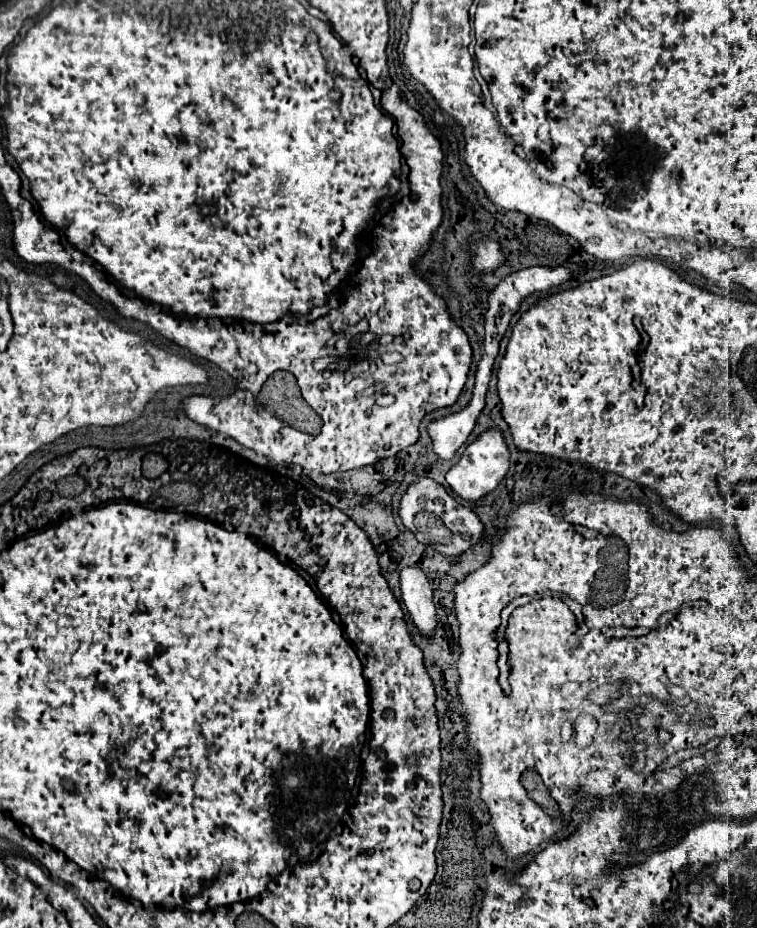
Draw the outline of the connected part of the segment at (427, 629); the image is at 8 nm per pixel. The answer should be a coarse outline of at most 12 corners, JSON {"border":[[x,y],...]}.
{"border":[[420,567],[400,571],[402,603],[424,635],[436,627],[432,587]]}

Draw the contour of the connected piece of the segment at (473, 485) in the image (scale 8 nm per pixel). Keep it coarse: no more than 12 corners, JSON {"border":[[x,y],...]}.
{"border":[[498,427],[466,447],[446,483],[466,501],[498,487],[510,451]]}

